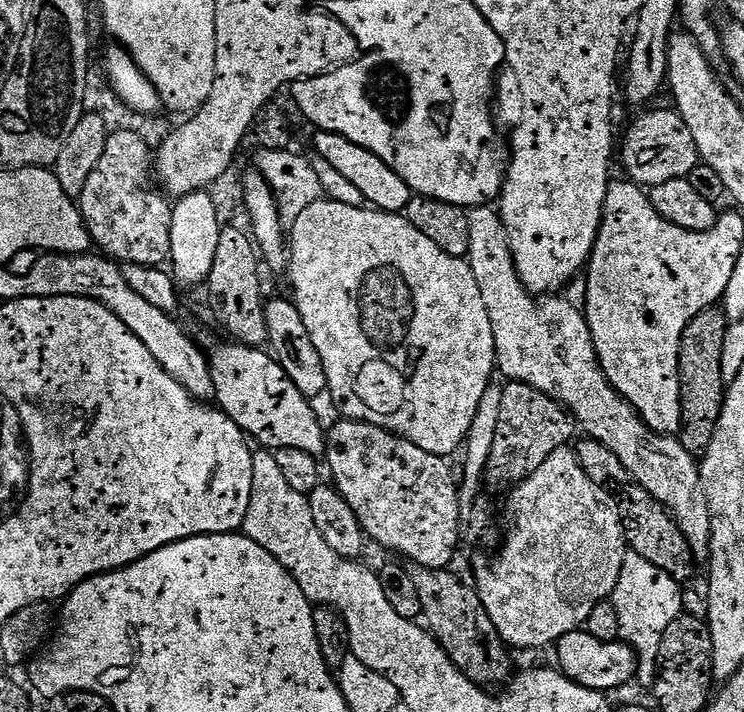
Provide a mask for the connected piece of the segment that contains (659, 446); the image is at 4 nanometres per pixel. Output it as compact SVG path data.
M477 204L467 209L470 222L470 250L467 254L470 270L474 270L474 278L478 282L478 290L486 306L486 314L490 314L490 326L494 330L494 350L496 351L496 367L505 381L517 380L523 384L542 390L550 398L554 398L572 413L577 425L584 428L591 439L602 442L614 454L618 454L618 462L632 476L633 481L641 484L652 499L662 502L684 537L688 539L692 555L695 559L707 559L711 546L710 506L706 502L704 484L700 481L700 466L697 457L682 446L676 436L662 436L651 428L644 419L618 394L602 370L600 360L596 356L594 338L590 334L588 320L581 309L570 306L560 294L544 294L537 299L522 282L518 270L514 266L514 258L510 250L510 242L506 234L506 226L502 222L499 211L492 204Z

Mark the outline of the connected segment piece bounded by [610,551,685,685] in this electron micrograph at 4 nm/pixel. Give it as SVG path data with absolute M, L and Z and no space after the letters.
M629 551L622 562L622 574L618 586L611 594L613 606L618 610L620 640L629 644L638 661L638 680L651 685L656 678L656 659L662 646L662 634L666 626L685 611L684 596L680 593L681 581L674 579L666 570L658 570L654 562L646 562L638 553Z

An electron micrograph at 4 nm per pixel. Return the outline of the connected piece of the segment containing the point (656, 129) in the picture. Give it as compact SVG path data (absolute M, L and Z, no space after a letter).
M675 110L669 112L644 112L628 128L624 136L624 149L619 149L618 156L624 159L624 168L627 179L632 183L647 186L649 189L657 188L659 184L665 184L671 180L683 180L694 170L694 166L701 163L698 150L694 146L694 138L690 130L686 130L686 122L682 122L680 113Z

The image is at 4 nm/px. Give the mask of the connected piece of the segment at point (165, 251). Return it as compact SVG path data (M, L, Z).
M128 128L121 132L109 131L102 158L91 171L78 199L78 207L84 216L84 225L92 235L93 245L103 255L124 266L137 264L137 269L143 270L146 267L159 268L167 265L172 254L172 206L173 201L154 183L153 145L148 145L138 133L131 132Z

